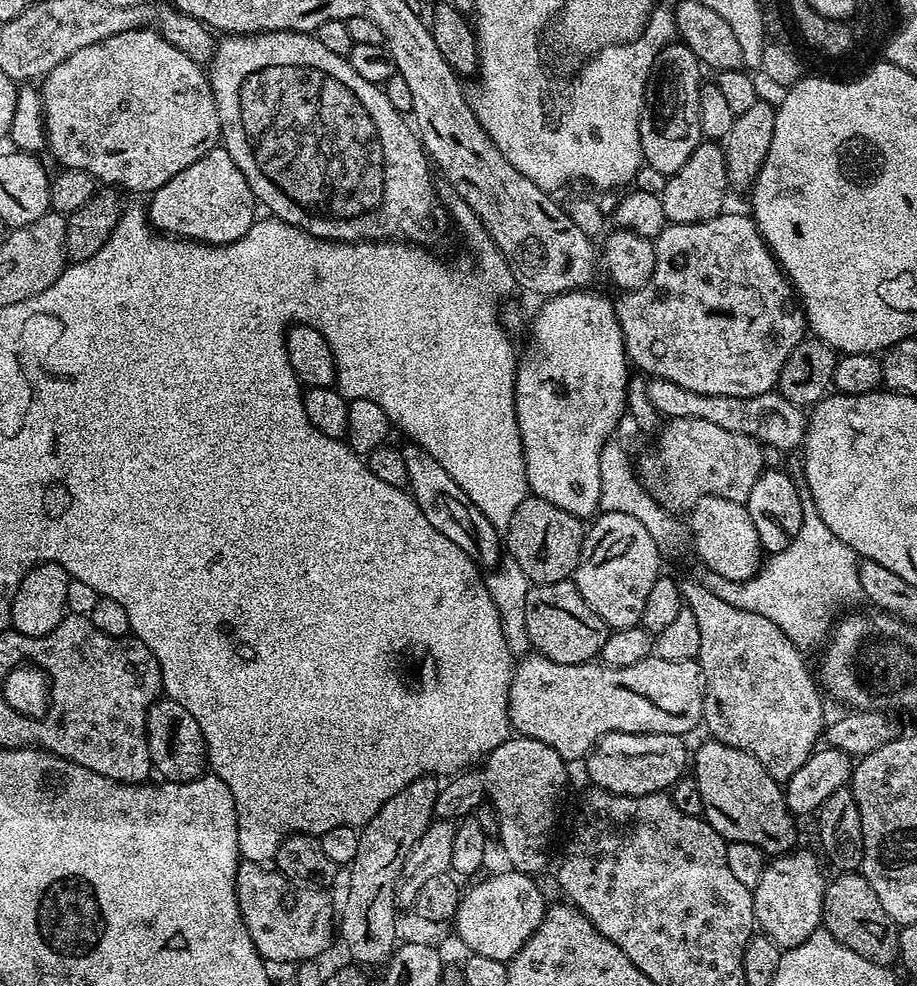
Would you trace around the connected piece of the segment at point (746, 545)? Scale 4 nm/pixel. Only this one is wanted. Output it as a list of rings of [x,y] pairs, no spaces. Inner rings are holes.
[[[704,496],[691,508],[691,516],[692,544],[700,555],[699,563],[703,567],[737,582],[749,580],[759,572],[762,563],[760,539],[745,505],[717,496]]]

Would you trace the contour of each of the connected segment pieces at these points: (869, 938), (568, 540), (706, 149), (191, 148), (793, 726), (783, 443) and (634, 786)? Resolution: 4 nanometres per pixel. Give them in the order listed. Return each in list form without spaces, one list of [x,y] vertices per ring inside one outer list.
[[[859,871],[840,872],[833,875],[824,886],[824,919],[822,927],[838,942],[845,944],[854,954],[862,954],[875,964],[892,966],[898,960],[898,934],[900,928],[886,914],[882,902],[878,902],[878,894],[874,894],[874,886],[866,882]]]
[[[529,494],[518,510],[514,510],[508,523],[506,552],[532,584],[562,582],[575,573],[582,554],[585,531],[586,524],[581,517],[554,506],[554,502],[546,502]]]
[[[703,141],[675,174],[665,179],[659,195],[665,221],[671,224],[697,224],[719,216],[725,207],[726,190],[729,191],[729,188],[723,147],[713,141]]]
[[[139,28],[138,30],[126,30],[126,34],[114,34],[114,38],[106,38],[102,42],[98,42],[94,46],[86,46],[82,50],[74,50],[74,54],[70,54],[70,58],[66,58],[62,62],[58,62],[58,66],[54,66],[54,70],[50,70],[48,75],[43,77],[42,85],[39,89],[40,97],[44,103],[44,134],[46,137],[46,148],[50,153],[56,155],[57,165],[65,168],[73,168],[74,170],[82,170],[89,172],[93,178],[104,186],[115,186],[117,189],[125,190],[129,188],[132,192],[145,192],[151,194],[157,192],[166,182],[170,182],[170,178],[174,178],[174,174],[186,170],[186,166],[190,166],[190,162],[198,162],[198,158],[205,156],[211,148],[217,147],[221,143],[220,126],[216,123],[216,106],[212,98],[212,85],[208,83],[208,77],[205,69],[201,65],[195,64],[190,58],[186,58],[186,54],[182,54],[182,50],[178,50],[174,46],[170,46],[170,42],[166,42],[156,32],[150,28]]]
[[[681,579],[680,592],[684,596],[687,608],[694,612],[695,621],[698,622],[699,627],[701,650],[698,663],[704,675],[704,719],[702,724],[705,729],[708,727],[707,735],[726,746],[734,746],[738,750],[758,758],[758,762],[762,762],[762,766],[776,781],[787,782],[790,774],[794,774],[794,770],[799,770],[802,767],[802,762],[806,762],[806,758],[810,758],[813,752],[816,751],[821,743],[822,733],[826,728],[826,719],[824,720],[825,697],[822,695],[822,689],[817,677],[814,675],[813,669],[811,672],[808,669],[807,662],[804,661],[805,653],[797,648],[794,642],[790,642],[790,638],[786,638],[786,634],[777,624],[770,622],[770,618],[762,618],[762,614],[751,612],[750,610],[740,610],[730,606],[730,602],[722,602],[722,598],[717,598],[715,594],[710,594],[710,590],[706,590],[706,586],[698,586],[698,582],[694,579]]]
[[[655,378],[649,379],[647,386],[650,402],[654,402],[661,417],[668,420],[698,418],[714,422],[714,426],[722,426],[722,430],[734,430],[734,434],[750,436],[769,449],[781,448],[784,452],[791,448],[799,449],[804,443],[805,409],[801,405],[791,404],[775,390],[757,396],[707,396],[694,390],[686,390],[686,386],[677,386],[669,380]]]
[[[608,732],[592,747],[586,757],[588,776],[593,785],[607,792],[622,794],[623,796],[645,796],[655,792],[664,792],[685,775],[690,764],[690,752],[684,749],[685,741],[674,734],[661,732]]]

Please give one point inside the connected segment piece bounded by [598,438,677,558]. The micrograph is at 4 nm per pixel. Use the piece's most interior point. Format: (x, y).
(623, 491)

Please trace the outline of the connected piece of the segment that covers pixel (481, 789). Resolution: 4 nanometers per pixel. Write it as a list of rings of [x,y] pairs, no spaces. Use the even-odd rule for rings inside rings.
[[[510,736],[476,767],[447,779],[435,799],[433,815],[439,819],[461,820],[488,801],[499,816],[498,841],[509,861],[520,872],[535,875],[546,862],[546,852],[556,820],[556,808],[566,784],[567,761],[553,747],[529,736]]]

